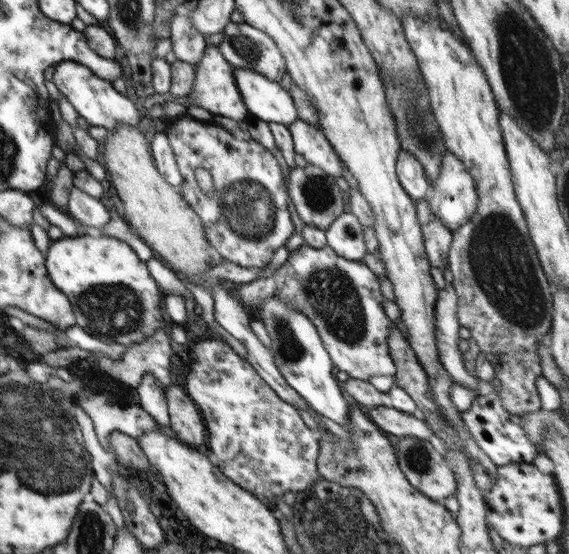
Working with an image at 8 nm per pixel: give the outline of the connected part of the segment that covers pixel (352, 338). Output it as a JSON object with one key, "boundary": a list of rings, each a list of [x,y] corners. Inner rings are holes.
{"boundary":[[[303,244],[290,252],[286,262],[277,268],[274,275],[267,278],[259,277],[248,283],[238,283],[235,290],[240,296],[239,301],[253,318],[258,318],[258,312],[254,314],[254,309],[259,308],[265,298],[271,296],[277,296],[282,302],[293,306],[295,310],[299,310],[302,314],[306,314],[310,322],[316,327],[333,365],[342,372],[346,372],[349,378],[369,382],[382,393],[388,393],[396,385],[395,374],[397,370],[387,343],[393,321],[388,319],[382,307],[382,302],[386,298],[381,293],[379,277],[366,266],[363,260],[353,261],[342,258],[328,245],[322,248],[314,248]]]}

